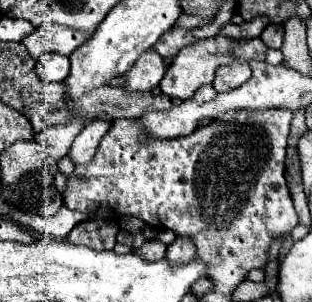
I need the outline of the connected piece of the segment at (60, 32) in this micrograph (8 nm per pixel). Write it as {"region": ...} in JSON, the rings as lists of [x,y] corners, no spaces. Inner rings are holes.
{"region":[[[47,25],[37,27],[33,33],[29,33],[21,43],[25,43],[31,59],[39,59],[39,55],[45,55],[49,51],[71,55],[81,43],[85,35],[81,31],[75,31],[65,25]]]}

